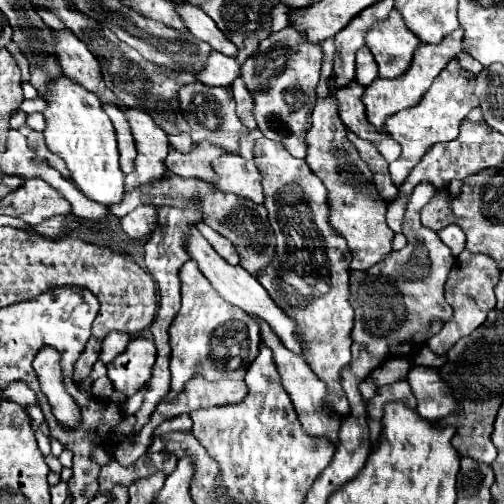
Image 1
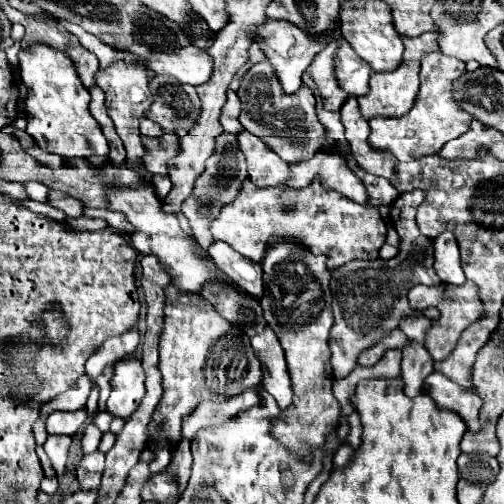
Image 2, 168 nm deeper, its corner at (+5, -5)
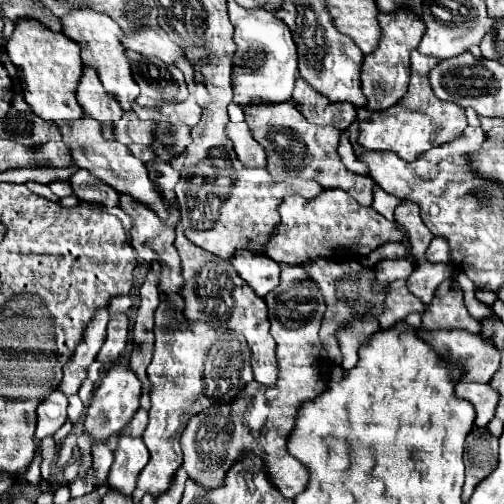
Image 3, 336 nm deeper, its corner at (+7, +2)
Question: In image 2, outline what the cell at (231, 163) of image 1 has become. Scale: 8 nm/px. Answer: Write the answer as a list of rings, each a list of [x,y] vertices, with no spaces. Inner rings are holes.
[[[251,180],[243,182],[243,188],[237,196],[237,200],[225,208],[221,208],[221,216],[211,222],[211,232],[215,240],[227,242],[231,248],[235,248],[239,254],[247,256],[253,262],[261,262],[267,246],[273,236],[279,236],[287,242],[295,242],[305,246],[307,250],[315,254],[325,254],[327,256],[327,268],[339,268],[341,264],[347,264],[351,260],[375,260],[379,248],[385,244],[385,234],[387,234],[387,224],[381,218],[379,210],[373,206],[359,206],[351,202],[349,198],[337,194],[337,192],[327,192],[317,180],[301,190],[285,188],[283,194],[277,194],[277,188],[259,188]]]

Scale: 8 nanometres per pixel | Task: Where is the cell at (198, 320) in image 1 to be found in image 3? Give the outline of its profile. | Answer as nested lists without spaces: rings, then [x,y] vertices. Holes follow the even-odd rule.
[[[163,299],[155,311],[155,355],[147,367],[151,379],[151,409],[149,425],[143,433],[143,441],[149,449],[149,463],[139,475],[133,501],[139,501],[145,493],[159,497],[169,489],[173,473],[183,461],[179,437],[187,421],[209,409],[215,403],[229,403],[249,381],[253,381],[251,351],[241,335],[233,335],[229,329],[213,329],[203,321],[177,319],[175,305]]]

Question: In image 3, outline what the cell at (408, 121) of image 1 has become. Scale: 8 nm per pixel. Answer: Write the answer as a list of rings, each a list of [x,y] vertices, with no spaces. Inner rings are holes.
[[[421,51],[411,53],[411,83],[407,95],[387,111],[369,113],[365,107],[357,109],[357,117],[361,121],[359,125],[359,145],[369,151],[395,151],[401,159],[413,161],[417,155],[429,151],[431,147],[449,143],[457,139],[463,129],[467,127],[465,113],[461,107],[453,103],[441,101],[431,85],[429,85],[429,71],[441,63],[439,57],[423,55]]]

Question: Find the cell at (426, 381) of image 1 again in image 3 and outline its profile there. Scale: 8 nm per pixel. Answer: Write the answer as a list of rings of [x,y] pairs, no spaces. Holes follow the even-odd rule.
[[[459,383],[455,395],[471,401],[475,407],[475,427],[485,427],[493,419],[493,409],[497,405],[497,391],[491,385],[483,383]]]

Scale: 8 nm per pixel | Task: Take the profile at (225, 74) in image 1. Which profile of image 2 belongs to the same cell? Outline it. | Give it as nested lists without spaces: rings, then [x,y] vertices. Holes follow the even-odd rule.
[[[193,44],[177,48],[175,52],[153,52],[153,56],[145,60],[145,66],[155,74],[169,74],[191,86],[207,82],[213,72],[209,54]]]

